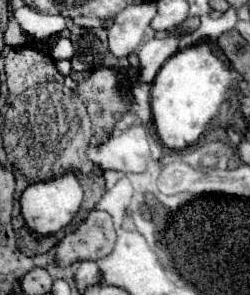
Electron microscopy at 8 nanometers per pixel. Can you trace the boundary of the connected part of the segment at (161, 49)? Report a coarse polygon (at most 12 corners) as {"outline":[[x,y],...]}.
{"outline":[[181,34],[153,38],[137,52],[139,78],[153,82],[179,50]]}

